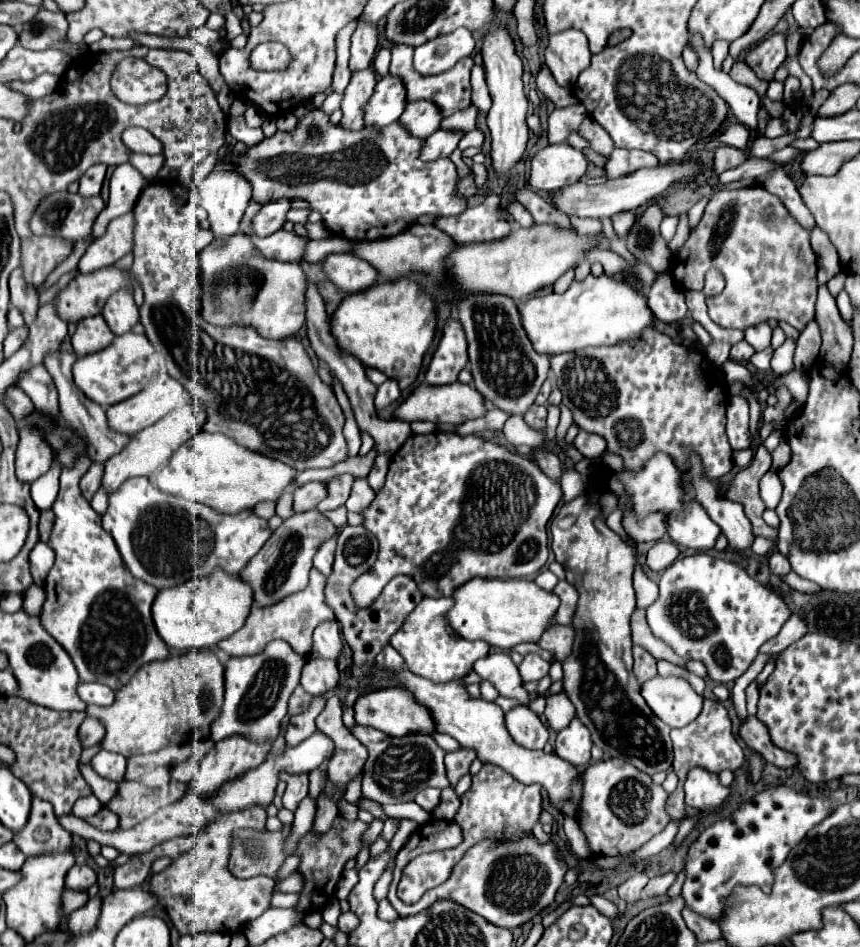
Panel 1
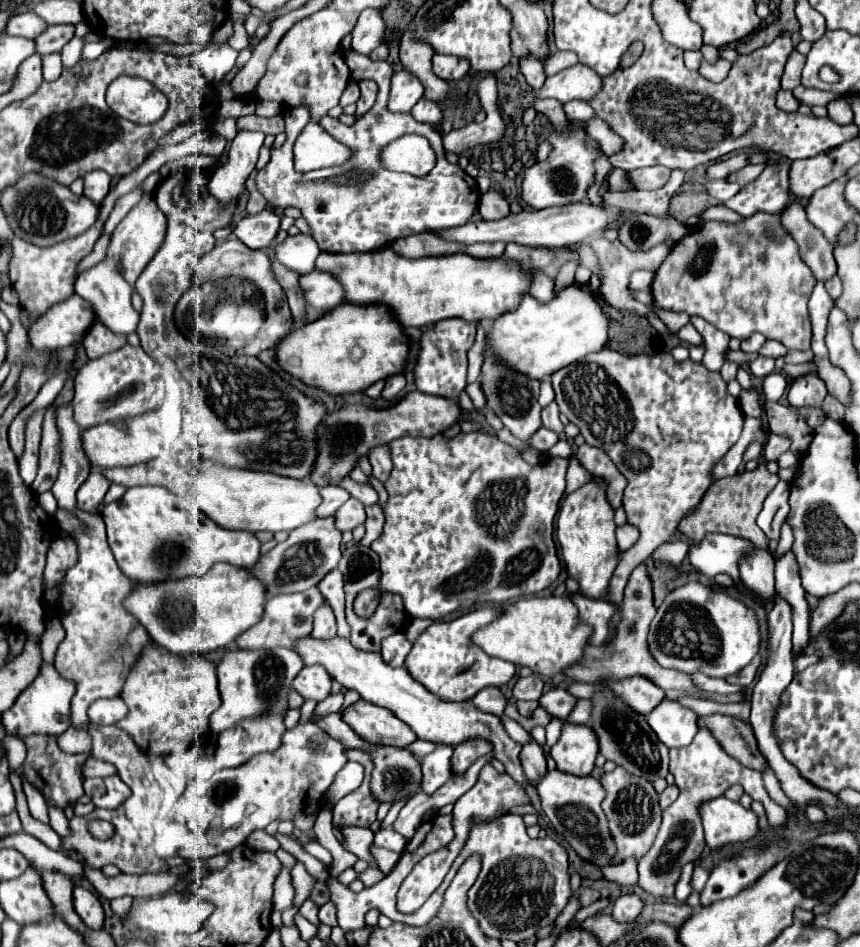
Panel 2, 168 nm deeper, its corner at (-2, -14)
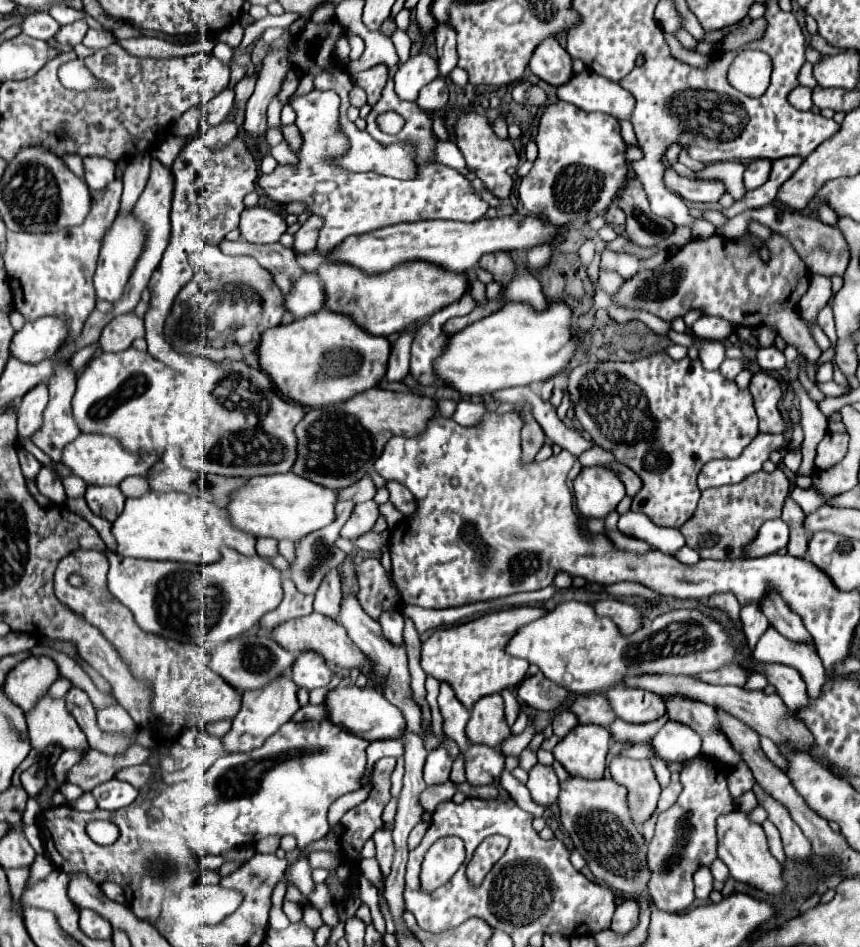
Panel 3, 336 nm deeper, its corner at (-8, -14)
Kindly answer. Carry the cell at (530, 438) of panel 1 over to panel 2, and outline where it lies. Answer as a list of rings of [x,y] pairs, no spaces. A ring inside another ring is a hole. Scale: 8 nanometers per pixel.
[[[559,438],[559,442],[551,448],[551,454],[549,456],[563,456],[563,458],[569,458],[573,454],[573,446],[571,446],[571,440],[567,442],[565,438]]]

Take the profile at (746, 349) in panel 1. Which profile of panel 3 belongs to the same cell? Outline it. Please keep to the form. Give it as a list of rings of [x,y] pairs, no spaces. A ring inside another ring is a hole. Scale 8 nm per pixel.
[[[723,360],[723,364],[721,364],[719,370],[721,370],[721,374],[723,374],[725,378],[733,380],[733,378],[743,370],[743,366],[741,366],[739,360]]]

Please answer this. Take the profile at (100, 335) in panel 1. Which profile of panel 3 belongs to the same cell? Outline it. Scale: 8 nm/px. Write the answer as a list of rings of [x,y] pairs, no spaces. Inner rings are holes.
[[[129,312],[113,318],[103,328],[99,346],[103,352],[121,352],[127,350],[135,338],[143,338],[143,336],[145,336],[143,320],[137,318],[133,312]]]

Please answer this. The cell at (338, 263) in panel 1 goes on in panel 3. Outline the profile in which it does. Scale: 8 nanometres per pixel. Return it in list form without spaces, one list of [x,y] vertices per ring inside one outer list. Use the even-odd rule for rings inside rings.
[[[303,274],[293,290],[289,294],[285,294],[285,308],[299,320],[305,318],[307,314],[319,312],[325,302],[325,294],[323,294],[323,284],[319,282],[317,274]]]

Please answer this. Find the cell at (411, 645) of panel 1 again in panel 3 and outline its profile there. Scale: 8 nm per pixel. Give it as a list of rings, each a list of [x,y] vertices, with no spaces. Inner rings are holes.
[[[517,606],[517,608],[485,614],[477,620],[459,626],[439,628],[423,642],[421,668],[425,674],[437,678],[439,682],[447,682],[455,690],[457,700],[467,710],[471,710],[479,698],[501,692],[503,688],[511,688],[527,676],[529,662],[507,656],[503,648],[517,628],[537,620],[541,614],[545,614],[545,610],[541,608]]]

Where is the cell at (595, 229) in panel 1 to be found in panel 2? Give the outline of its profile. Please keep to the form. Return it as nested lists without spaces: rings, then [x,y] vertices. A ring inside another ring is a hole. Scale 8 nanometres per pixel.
[[[599,236],[599,238],[595,238],[593,242],[591,242],[591,248],[595,250],[595,254],[597,254],[597,258],[599,258],[599,266],[601,266],[601,270],[603,270],[603,296],[605,296],[605,300],[613,306],[613,308],[619,308],[619,310],[629,310],[629,312],[637,312],[637,314],[641,314],[641,316],[645,316],[647,318],[647,312],[649,312],[649,308],[645,308],[645,306],[641,306],[639,302],[635,302],[631,296],[629,296],[629,276],[631,276],[631,272],[635,272],[635,270],[657,270],[657,266],[667,258],[667,254],[671,252],[671,248],[667,246],[667,244],[659,244],[659,246],[655,246],[655,248],[651,248],[651,250],[639,250],[639,252],[631,252],[627,246],[623,246],[619,240],[615,240],[615,242],[609,242],[609,240],[605,240],[603,236]]]

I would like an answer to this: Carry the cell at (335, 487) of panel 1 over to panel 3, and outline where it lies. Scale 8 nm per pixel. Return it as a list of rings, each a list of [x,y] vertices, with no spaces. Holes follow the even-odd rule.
[[[375,502],[355,504],[355,508],[351,512],[351,518],[345,522],[345,526],[341,530],[341,536],[349,538],[349,540],[359,538],[361,534],[371,530],[371,526],[375,524],[377,518],[379,518],[379,510],[377,510]]]

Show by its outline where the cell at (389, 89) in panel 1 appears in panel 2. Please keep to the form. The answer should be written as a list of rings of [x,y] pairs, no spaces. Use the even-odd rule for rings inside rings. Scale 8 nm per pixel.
[[[397,70],[391,78],[391,96],[389,110],[393,112],[409,112],[415,102],[423,96],[423,86],[419,78],[409,70]]]

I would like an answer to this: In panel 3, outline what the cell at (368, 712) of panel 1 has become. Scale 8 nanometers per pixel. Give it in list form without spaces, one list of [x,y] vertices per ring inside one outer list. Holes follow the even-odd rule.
[[[371,686],[367,688],[335,688],[329,690],[325,696],[325,706],[329,710],[329,718],[331,722],[343,726],[345,730],[353,732],[359,738],[367,738],[371,740],[389,740],[389,738],[401,738],[403,732],[407,730],[407,722],[401,714],[401,710],[397,706],[393,706],[391,702],[387,702],[387,698],[377,692],[371,690]]]

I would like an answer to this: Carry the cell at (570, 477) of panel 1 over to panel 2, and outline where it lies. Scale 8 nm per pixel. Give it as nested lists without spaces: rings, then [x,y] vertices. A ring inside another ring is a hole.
[[[571,456],[569,458],[569,470],[567,470],[567,490],[565,490],[565,494],[571,494],[573,490],[577,490],[579,486],[583,486],[589,480],[591,480],[591,474],[581,466],[581,462],[575,456]]]

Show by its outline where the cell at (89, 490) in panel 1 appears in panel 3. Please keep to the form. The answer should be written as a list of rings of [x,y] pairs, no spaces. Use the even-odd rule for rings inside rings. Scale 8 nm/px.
[[[87,486],[85,500],[95,516],[101,516],[109,522],[123,512],[125,504],[125,496],[121,494],[119,486]]]

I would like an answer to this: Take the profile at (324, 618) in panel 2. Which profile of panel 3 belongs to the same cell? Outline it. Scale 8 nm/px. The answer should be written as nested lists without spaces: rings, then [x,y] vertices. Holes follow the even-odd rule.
[[[337,570],[325,576],[321,582],[317,594],[315,594],[315,612],[327,616],[327,618],[339,618],[339,606],[341,606],[341,576]]]

